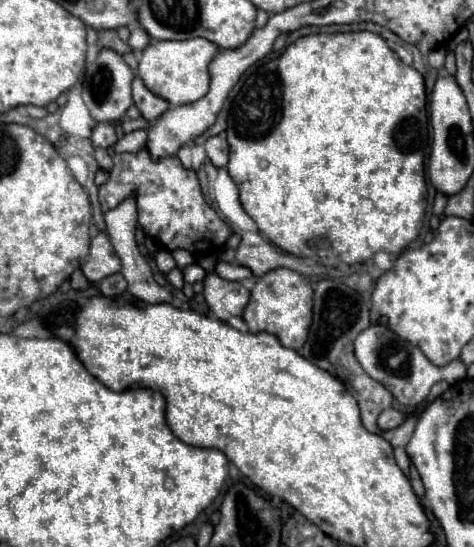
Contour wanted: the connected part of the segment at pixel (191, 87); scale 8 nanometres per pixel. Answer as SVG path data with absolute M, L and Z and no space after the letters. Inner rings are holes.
M188 38L188 40L162 40L152 42L144 52L138 66L138 76L144 84L158 96L166 98L170 106L184 106L200 100L208 94L210 88L210 72L208 64L220 52L216 44L204 38Z

